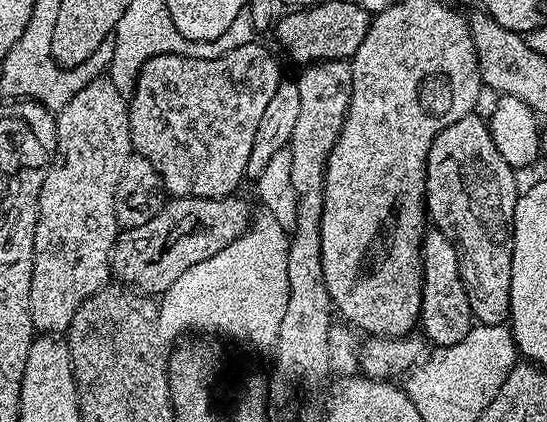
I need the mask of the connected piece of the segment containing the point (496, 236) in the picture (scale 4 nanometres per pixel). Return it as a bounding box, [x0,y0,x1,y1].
[426,113,510,324]

